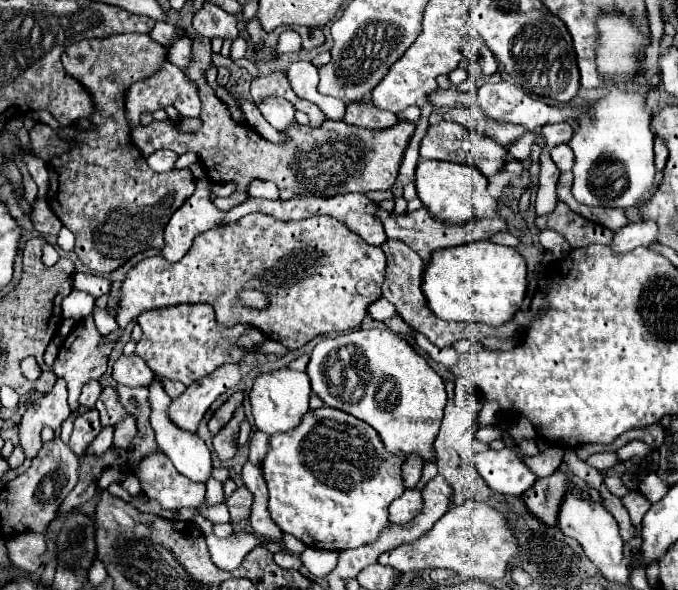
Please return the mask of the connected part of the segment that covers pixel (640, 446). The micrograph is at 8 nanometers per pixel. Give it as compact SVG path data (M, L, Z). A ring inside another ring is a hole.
M633 440L633 442L625 444L623 448L615 450L615 454L619 456L621 462L627 462L627 460L637 458L637 456L639 456L639 458L645 458L649 452L651 452L651 446L645 444L645 442L641 442L641 440Z

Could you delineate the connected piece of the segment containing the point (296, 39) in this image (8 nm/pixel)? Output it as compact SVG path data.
M286 30L279 36L276 50L278 54L296 52L301 49L301 38L293 30Z

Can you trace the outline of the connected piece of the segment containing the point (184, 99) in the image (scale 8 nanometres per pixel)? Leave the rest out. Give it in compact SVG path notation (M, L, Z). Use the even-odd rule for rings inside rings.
M163 60L161 68L153 76L135 82L127 90L127 120L135 128L139 124L141 112L155 112L155 110L165 108L169 104L175 106L179 110L179 114L187 116L187 118L197 118L201 112L201 100L199 100L197 88L187 80L187 76L177 66L173 66L169 60Z

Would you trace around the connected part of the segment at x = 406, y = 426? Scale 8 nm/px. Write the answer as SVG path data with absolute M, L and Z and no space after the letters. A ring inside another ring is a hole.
M355 330L321 340L307 364L313 394L327 406L343 410L377 430L381 442L393 456L419 456L423 464L435 462L433 442L437 438L443 408L447 404L445 384L439 374L391 330Z

